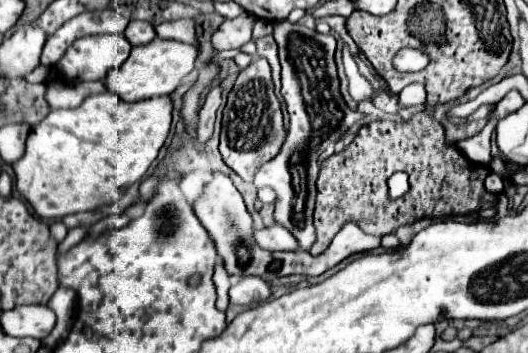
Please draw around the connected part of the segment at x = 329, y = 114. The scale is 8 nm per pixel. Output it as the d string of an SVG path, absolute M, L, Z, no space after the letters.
M277 21L273 23L273 37L279 47L279 61L283 67L281 93L291 115L291 125L281 153L257 171L255 185L275 189L275 221L297 239L303 251L309 251L315 239L313 207L317 197L315 175L319 175L319 155L333 145L337 137L341 137L341 133L345 133L361 115L351 111L339 93L337 67L333 61L337 41L333 35L321 35L303 25Z

